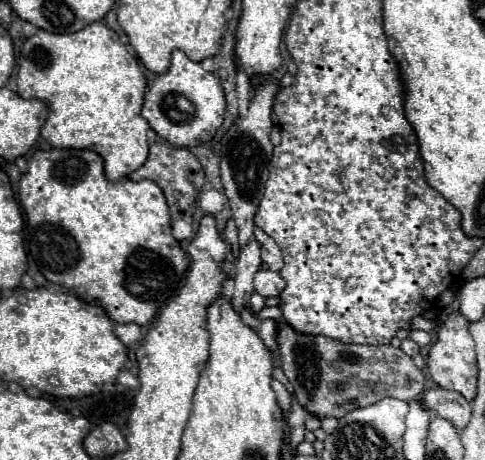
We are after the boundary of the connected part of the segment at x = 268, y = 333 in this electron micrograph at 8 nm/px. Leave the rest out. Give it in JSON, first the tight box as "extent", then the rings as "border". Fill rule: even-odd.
{"extent":[254,320,278,362],"border":[[[264,320],[258,328],[254,328],[254,332],[262,338],[262,342],[266,344],[266,348],[270,350],[274,362],[278,360],[278,344],[276,344],[276,322],[274,320]]]}

